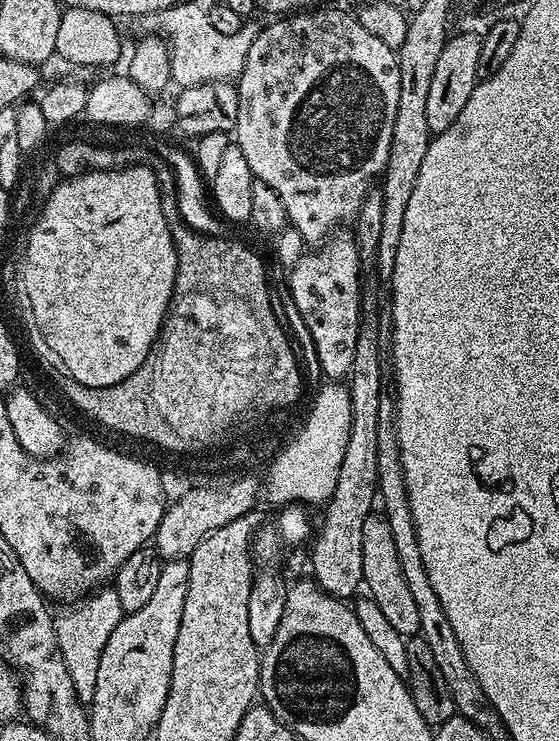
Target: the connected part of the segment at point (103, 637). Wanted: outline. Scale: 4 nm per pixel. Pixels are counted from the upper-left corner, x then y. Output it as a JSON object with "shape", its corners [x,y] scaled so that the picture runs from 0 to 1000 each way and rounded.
{"shape":[[[181,798],[177,802],[157,802],[134,812],[123,814],[106,827],[98,827],[100,860],[111,877],[111,888],[118,893],[118,904],[125,904],[125,920],[132,920],[132,931],[145,950],[163,951],[175,916],[177,888],[184,873],[225,827],[218,823],[218,812],[199,799]]]}

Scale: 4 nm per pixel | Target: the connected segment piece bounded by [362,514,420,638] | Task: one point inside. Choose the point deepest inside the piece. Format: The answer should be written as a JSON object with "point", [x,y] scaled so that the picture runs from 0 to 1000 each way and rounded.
{"point":[685,779]}

